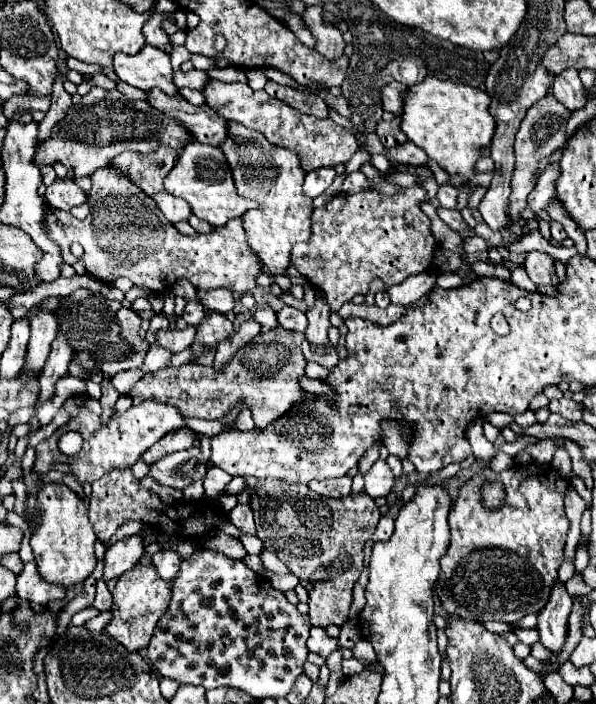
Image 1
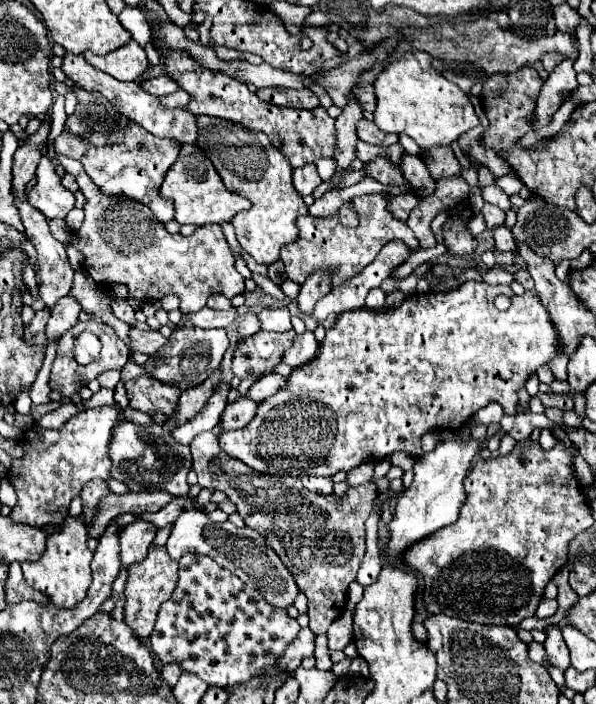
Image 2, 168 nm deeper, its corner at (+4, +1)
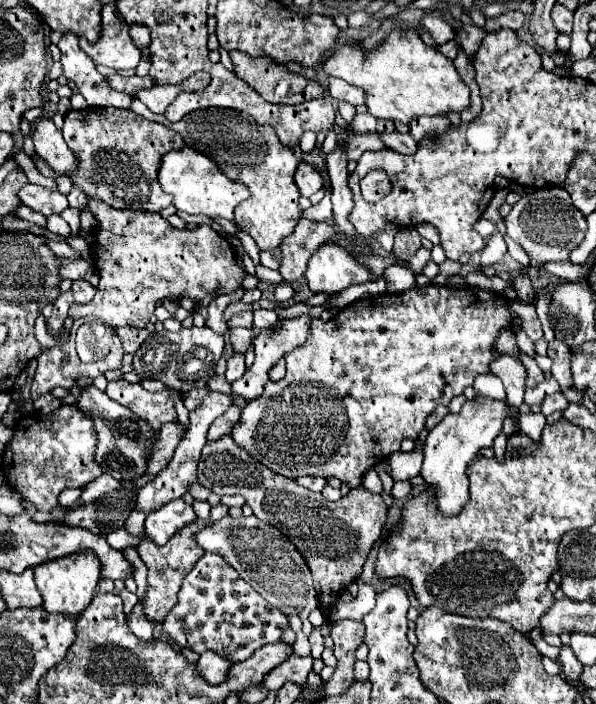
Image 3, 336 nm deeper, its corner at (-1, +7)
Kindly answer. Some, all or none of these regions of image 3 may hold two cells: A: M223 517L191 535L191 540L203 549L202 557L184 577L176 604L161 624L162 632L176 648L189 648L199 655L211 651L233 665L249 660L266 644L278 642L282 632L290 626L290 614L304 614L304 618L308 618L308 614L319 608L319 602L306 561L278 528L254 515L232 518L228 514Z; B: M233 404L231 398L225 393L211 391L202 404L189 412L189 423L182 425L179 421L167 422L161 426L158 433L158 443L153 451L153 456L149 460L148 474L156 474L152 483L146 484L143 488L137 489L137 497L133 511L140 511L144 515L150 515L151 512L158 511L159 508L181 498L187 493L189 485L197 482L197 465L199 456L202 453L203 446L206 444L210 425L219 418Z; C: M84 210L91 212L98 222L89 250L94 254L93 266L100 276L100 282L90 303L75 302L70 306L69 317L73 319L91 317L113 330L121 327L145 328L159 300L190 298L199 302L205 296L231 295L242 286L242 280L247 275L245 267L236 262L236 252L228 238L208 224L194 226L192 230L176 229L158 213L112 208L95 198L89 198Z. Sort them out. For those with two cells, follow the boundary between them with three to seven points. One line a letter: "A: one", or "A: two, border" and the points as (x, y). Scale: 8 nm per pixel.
A: two, border (203, 551), (207, 550), (217, 553), (267, 601), (287, 616)
B: two, border (186, 426), (170, 458), (157, 475)
C: one

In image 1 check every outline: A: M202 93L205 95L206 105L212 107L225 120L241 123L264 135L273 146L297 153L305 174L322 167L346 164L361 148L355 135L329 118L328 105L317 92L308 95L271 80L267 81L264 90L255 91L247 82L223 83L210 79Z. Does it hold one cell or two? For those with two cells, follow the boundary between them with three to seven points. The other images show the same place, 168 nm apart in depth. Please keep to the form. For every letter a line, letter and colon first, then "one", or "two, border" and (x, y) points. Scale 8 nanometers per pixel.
A: two, border (264, 90), (273, 97), (286, 102), (294, 109), (312, 114), (317, 118), (328, 118)

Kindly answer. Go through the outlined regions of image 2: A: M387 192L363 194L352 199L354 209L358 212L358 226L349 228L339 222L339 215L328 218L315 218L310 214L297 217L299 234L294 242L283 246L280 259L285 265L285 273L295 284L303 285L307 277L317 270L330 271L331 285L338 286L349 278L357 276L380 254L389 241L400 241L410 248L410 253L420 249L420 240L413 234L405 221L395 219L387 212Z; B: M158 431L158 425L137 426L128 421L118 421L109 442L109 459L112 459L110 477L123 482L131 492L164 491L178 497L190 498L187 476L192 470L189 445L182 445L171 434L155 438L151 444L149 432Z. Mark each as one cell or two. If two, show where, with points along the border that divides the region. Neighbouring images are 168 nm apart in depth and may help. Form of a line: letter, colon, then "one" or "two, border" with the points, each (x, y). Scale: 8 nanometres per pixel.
A: one
B: one

